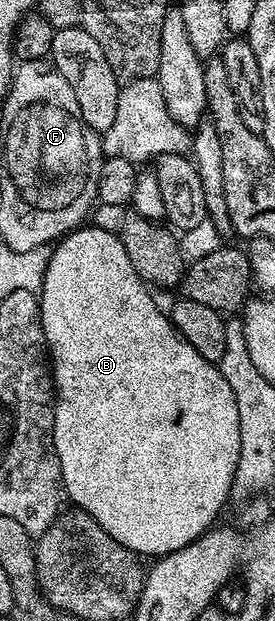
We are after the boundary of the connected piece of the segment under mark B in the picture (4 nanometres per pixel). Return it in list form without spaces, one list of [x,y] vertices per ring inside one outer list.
[[[89,225],[79,231],[63,234],[53,244],[50,264],[42,275],[40,290],[40,318],[42,338],[48,352],[48,363],[52,368],[52,442],[58,458],[58,469],[62,474],[62,490],[75,508],[87,511],[107,533],[120,545],[133,551],[139,557],[161,557],[176,549],[184,549],[193,539],[198,539],[205,531],[214,514],[230,499],[230,486],[234,480],[234,470],[238,460],[238,414],[228,383],[221,371],[209,363],[192,344],[186,342],[174,329],[174,324],[154,304],[147,284],[138,278],[128,261],[121,238],[115,232],[105,231],[103,227]]]

